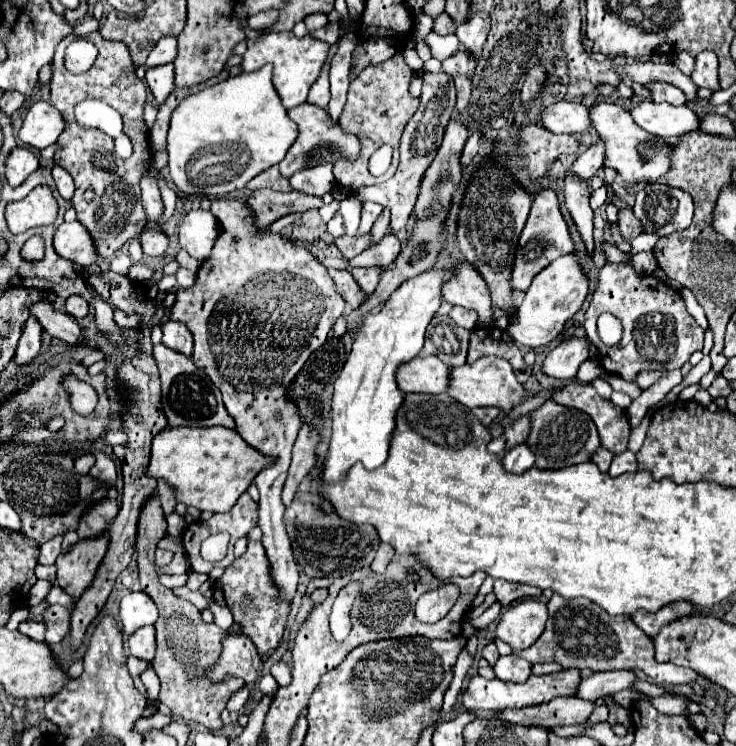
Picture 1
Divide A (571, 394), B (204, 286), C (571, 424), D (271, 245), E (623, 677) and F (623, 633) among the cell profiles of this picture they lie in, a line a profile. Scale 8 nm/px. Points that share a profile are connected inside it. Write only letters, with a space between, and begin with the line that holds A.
A
B D
C
E
F

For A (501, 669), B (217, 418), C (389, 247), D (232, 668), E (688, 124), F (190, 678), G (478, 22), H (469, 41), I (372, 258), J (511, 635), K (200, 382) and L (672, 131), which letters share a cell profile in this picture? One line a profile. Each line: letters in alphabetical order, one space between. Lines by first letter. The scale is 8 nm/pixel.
A
B K
C I
D
E L
F
G H
J

